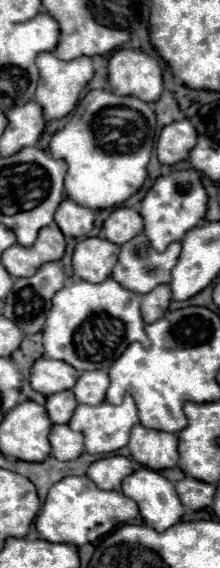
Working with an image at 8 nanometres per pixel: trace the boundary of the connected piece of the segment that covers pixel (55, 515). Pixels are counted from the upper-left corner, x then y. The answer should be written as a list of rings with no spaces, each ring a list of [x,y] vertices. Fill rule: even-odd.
[[[66,476],[50,488],[46,502],[38,512],[36,530],[48,542],[84,546],[98,540],[100,536],[106,536],[116,526],[132,522],[136,518],[138,518],[136,502],[128,500],[122,492],[100,490],[88,476]]]

